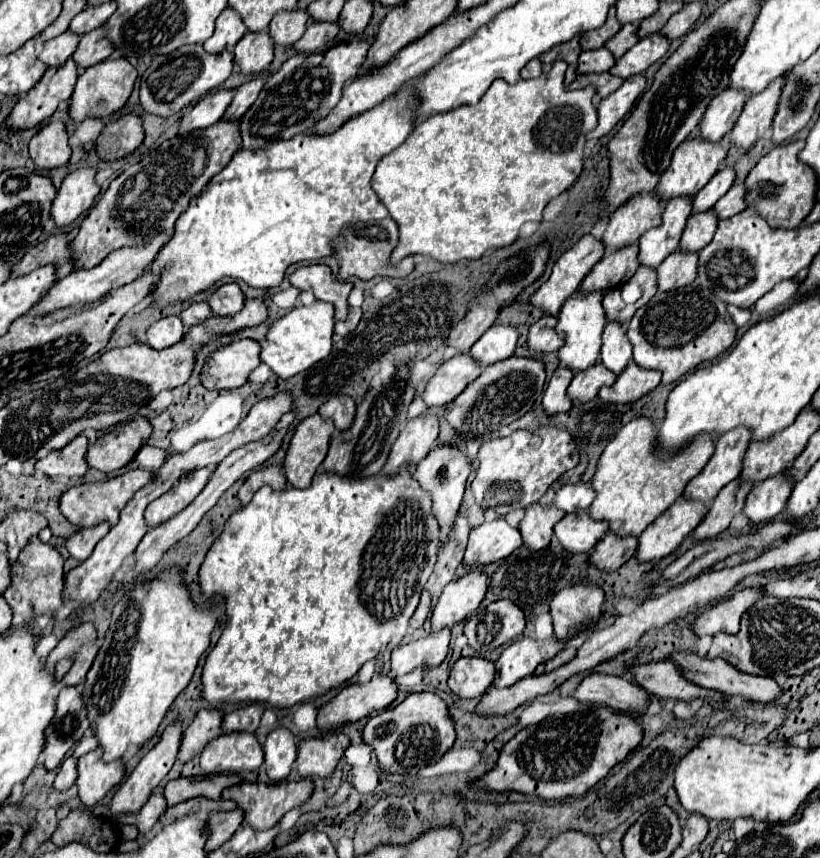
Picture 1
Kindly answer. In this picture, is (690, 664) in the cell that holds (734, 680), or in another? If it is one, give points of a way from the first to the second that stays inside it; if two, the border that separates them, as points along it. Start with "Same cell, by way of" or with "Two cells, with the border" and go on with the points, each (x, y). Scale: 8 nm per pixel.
Same cell, by way of (714, 668)

